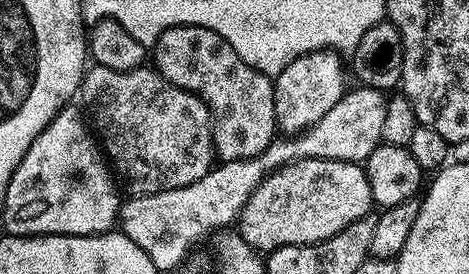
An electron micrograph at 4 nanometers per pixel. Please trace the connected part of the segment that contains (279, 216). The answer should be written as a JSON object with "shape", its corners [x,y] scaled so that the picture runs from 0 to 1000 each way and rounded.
{"shape":[[[657,573],[591,617],[557,664],[518,755],[510,865],[550,916],[580,916],[614,894],[670,894],[689,872],[706,872],[706,858],[731,843],[731,828],[748,828],[748,814],[789,788],[795,759],[791,668],[783,668],[778,620],[763,591]]]}

